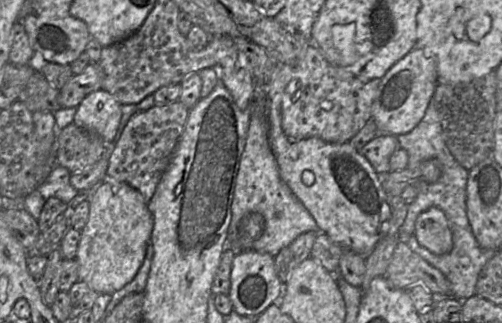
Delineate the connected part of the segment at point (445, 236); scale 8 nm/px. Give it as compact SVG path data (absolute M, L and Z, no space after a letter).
M430 207L419 214L413 234L418 243L436 255L449 253L453 247L452 232L445 213Z

